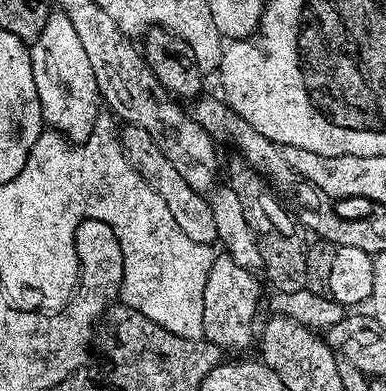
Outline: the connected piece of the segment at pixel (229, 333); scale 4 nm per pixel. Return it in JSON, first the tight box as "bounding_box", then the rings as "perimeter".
{"bounding_box":[203,252,259,352],"perimeter":[[[226,252],[216,257],[208,272],[204,288],[204,332],[203,338],[217,344],[225,352],[238,346],[252,345],[251,321],[259,310],[259,282],[256,275],[247,270]]]}

